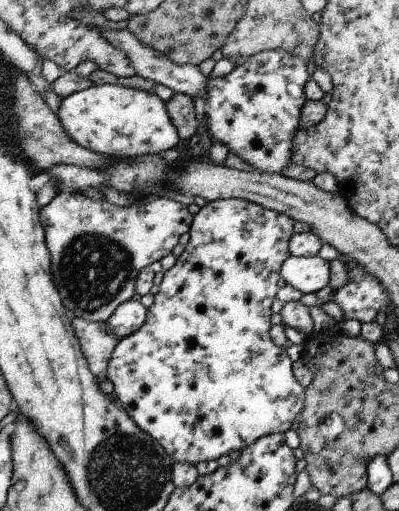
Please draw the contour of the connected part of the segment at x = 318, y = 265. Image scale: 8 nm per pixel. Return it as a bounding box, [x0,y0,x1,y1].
[280,254,330,294]

